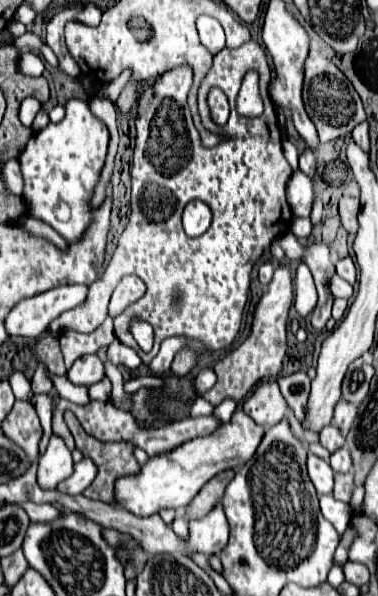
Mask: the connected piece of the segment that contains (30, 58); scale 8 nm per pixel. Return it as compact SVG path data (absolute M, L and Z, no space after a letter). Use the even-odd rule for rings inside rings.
M21 53L19 69L21 69L21 73L25 73L25 75L43 75L45 63L43 63L41 57L37 57L35 53Z

